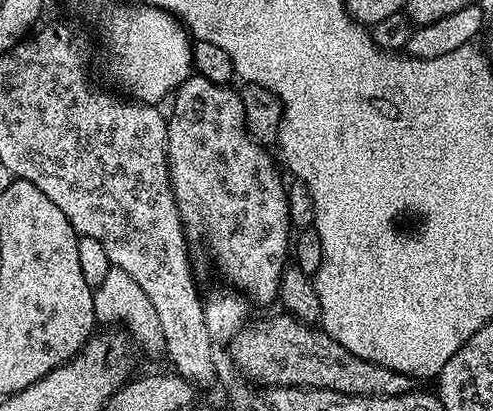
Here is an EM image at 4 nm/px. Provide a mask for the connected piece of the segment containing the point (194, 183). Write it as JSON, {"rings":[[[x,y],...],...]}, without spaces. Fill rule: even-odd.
{"rings":[[[192,73],[190,78],[185,79],[179,89],[174,91],[173,99],[175,103],[171,106],[171,114],[167,118],[167,167],[171,177],[171,187],[173,196],[177,204],[177,212],[183,221],[183,228],[188,239],[200,238],[207,245],[207,250],[211,253],[211,258],[215,261],[217,269],[223,273],[223,278],[228,282],[228,287],[234,288],[238,293],[246,296],[252,303],[276,301],[279,294],[279,277],[283,274],[285,267],[289,262],[289,247],[293,242],[293,227],[289,220],[289,206],[287,204],[287,188],[285,178],[279,175],[279,170],[275,167],[275,162],[266,154],[264,147],[252,138],[247,130],[247,121],[245,120],[245,108],[243,99],[238,89],[230,85],[222,86],[213,84],[213,80],[205,80],[199,74]]]}

